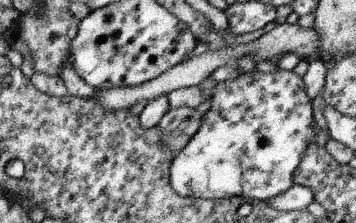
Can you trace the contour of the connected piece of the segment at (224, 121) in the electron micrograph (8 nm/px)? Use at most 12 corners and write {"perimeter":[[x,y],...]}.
{"perimeter":[[293,71],[218,81],[181,197],[270,201],[318,128]]}

